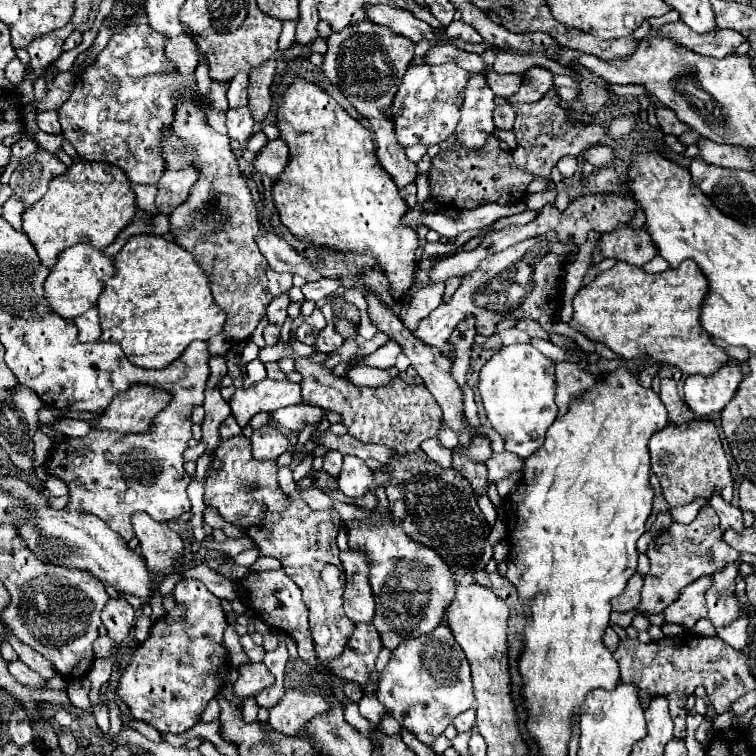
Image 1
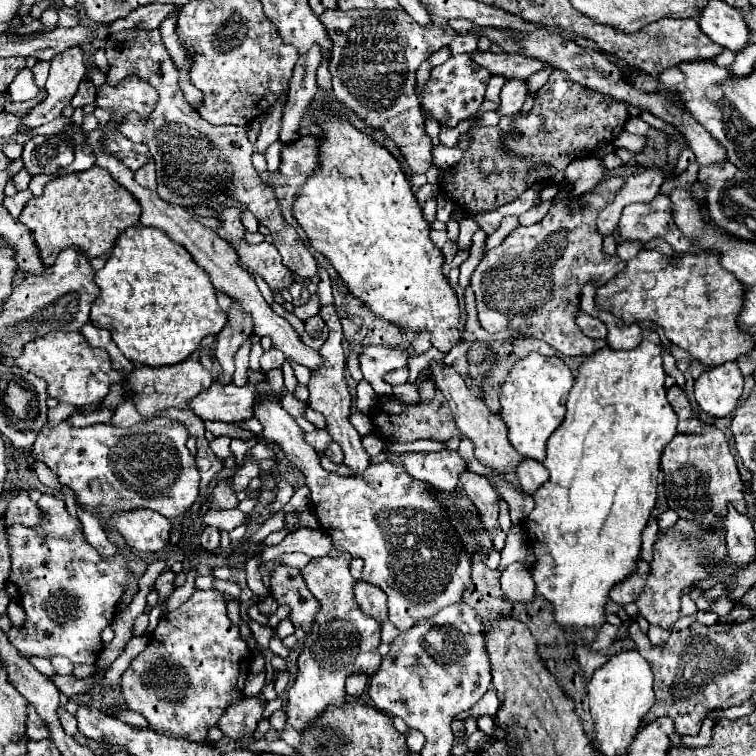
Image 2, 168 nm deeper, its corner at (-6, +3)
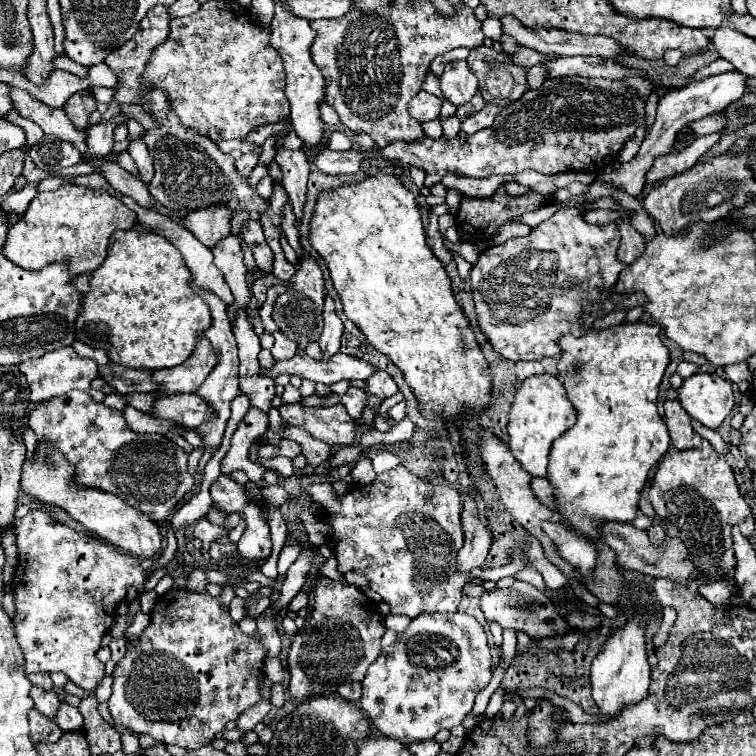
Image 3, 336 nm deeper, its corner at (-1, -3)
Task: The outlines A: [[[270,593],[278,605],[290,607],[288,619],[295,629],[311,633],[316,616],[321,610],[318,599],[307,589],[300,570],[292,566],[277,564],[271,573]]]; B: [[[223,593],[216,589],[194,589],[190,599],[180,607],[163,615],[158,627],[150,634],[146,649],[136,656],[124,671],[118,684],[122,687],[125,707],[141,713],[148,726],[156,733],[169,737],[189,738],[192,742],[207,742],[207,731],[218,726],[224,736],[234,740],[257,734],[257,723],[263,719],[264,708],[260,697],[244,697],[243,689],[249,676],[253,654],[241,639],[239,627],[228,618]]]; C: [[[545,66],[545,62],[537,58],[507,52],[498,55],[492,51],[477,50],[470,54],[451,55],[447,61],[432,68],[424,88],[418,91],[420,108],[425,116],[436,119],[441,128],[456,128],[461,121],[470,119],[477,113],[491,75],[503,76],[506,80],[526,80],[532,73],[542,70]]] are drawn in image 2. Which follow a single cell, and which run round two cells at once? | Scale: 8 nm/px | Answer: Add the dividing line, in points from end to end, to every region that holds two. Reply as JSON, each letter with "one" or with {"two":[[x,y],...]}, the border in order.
{"A":"one","B":{"two":[[243,696],[234,699],[225,708],[217,721],[217,725]]},"C":{"two":[[468,56],[480,65],[491,74]]}}

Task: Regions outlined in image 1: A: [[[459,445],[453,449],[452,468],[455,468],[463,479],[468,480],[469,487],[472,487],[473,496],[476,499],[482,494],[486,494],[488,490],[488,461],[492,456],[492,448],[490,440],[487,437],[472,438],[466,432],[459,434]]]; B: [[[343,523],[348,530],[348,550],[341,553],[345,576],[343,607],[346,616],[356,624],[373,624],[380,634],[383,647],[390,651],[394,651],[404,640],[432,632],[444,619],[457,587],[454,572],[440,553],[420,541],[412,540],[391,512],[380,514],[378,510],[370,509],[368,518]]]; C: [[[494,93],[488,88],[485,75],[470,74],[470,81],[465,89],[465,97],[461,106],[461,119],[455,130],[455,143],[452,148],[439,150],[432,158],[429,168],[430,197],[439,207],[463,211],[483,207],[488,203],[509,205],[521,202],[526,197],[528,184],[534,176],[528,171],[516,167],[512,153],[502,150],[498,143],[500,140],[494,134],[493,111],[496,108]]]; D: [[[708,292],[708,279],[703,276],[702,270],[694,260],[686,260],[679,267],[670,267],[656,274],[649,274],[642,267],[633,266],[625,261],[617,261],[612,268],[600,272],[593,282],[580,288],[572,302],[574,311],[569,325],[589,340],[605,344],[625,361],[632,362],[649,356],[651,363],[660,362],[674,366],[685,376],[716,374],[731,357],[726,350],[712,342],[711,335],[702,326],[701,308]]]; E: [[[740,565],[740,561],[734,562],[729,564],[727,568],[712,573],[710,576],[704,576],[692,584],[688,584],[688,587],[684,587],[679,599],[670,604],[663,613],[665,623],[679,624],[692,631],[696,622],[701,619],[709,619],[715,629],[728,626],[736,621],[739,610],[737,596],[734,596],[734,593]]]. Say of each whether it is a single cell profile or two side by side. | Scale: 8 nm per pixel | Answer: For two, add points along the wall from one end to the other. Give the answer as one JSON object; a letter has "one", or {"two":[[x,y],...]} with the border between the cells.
{"A":{"two":[[472,438],[460,453],[472,462],[487,463]]},"B":{"two":[[348,549],[361,550],[367,559],[367,580],[371,587],[374,601],[372,622]]},"C":{"two":[[493,134],[476,148],[456,141]]},"D":"one","E":{"two":[[711,575],[712,583],[705,595],[707,618]]}}

